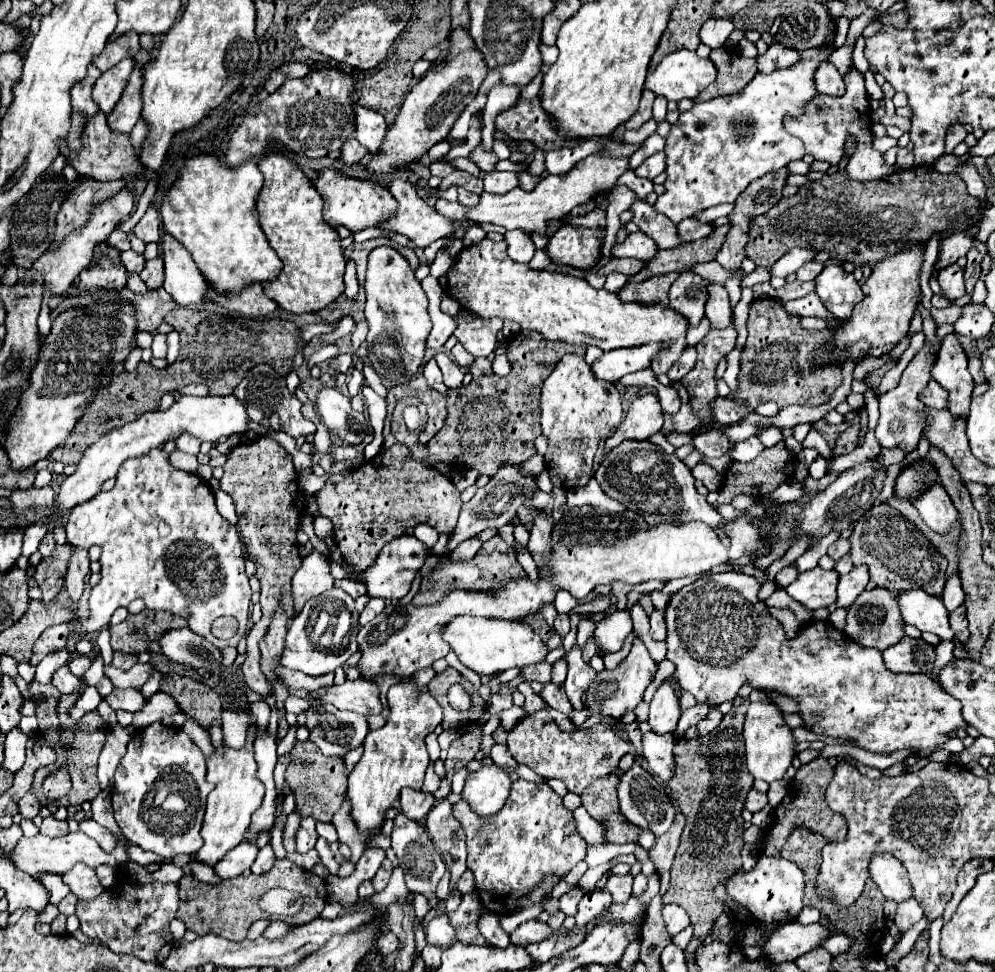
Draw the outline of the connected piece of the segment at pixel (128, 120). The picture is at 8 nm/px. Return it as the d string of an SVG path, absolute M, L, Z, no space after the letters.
M135 64L129 82L125 86L125 92L121 94L121 100L113 108L113 112L107 114L109 126L117 132L131 132L133 126L139 120L141 112L141 84L143 84L143 70L145 64Z

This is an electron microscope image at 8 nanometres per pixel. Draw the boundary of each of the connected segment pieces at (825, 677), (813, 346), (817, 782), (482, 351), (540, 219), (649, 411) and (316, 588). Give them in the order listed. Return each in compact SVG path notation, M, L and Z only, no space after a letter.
M719 572L705 574L671 596L665 608L667 660L671 660L677 668L675 676L681 684L681 690L691 692L697 702L713 700L715 706L733 702L745 684L749 684L753 690L777 692L797 702L803 728L823 738L841 738L853 742L855 746L877 754L891 754L903 748L939 748L949 740L947 734L951 730L967 726L965 720L961 720L961 704L943 692L933 678L927 674L889 672L879 650L863 648L861 644L849 640L849 636L845 636L827 620L813 620L805 624L795 638L787 638L783 626L769 614L769 606L759 600L759 590L761 584L755 576Z
M759 298L753 302L749 318L747 318L747 354L741 356L741 372L739 372L739 388L729 394L729 400L739 406L747 406L755 410L759 404L773 400L779 408L797 404L797 406L823 406L829 402L831 394L841 386L841 364L813 364L811 356L817 348L823 348L829 340L833 340L833 330L803 330L799 326L799 318L787 314L783 304L777 298Z
M815 758L797 770L793 784L789 784L787 788L785 798L775 808L775 820L765 838L765 844L769 844L769 836L773 836L773 848L761 848L761 856L781 856L781 848L789 838L789 832L793 832L793 828L809 828L825 836L829 842L841 842L847 836L847 824L843 816L835 814L825 802L825 790L833 780L833 776L835 776L835 768L827 762L827 758Z
M455 316L457 328L453 336L473 354L473 356L489 356L497 346L497 332L503 328L503 320L499 318L463 318Z
M591 154L585 160L581 160L567 174L559 174L559 176L549 174L549 176L541 178L541 182L533 188L533 192L523 192L523 188L513 188L505 196L483 192L481 202L475 208L465 208L459 202L447 202L445 198L437 198L435 210L441 212L443 216L447 216L449 220L471 218L475 222L499 224L505 230L523 228L523 230L527 230L531 234L547 236L551 220L561 220L577 204L585 204L585 202L589 202L591 198L595 198L599 194L609 194L617 186L617 180L621 178L621 174L625 174L627 170L631 170L629 168L629 156L611 158L611 156L605 156L605 154Z
M647 392L647 394L639 396L637 400L633 400L623 424L617 428L617 432L613 436L607 438L605 452L627 438L645 440L661 428L663 428L663 410L661 410L659 398L657 398L657 394Z
M313 550L307 558L303 558L301 568L293 576L295 610L301 612L301 608L307 600L333 588L333 584L335 584L335 578L331 576L329 562L317 550Z

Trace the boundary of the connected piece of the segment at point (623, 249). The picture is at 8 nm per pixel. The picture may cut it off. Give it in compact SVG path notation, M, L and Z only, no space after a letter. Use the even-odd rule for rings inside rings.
M633 232L625 238L625 242L613 246L615 258L635 258L635 260L651 260L657 252L657 244L643 232Z

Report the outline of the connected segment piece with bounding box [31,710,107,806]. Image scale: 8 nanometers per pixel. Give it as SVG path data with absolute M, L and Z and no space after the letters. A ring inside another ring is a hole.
M93 710L93 712L87 712L79 722L77 722L77 730L75 730L75 740L71 744L69 750L63 750L63 746L59 744L59 748L55 750L57 752L57 760L53 766L49 768L39 768L35 772L35 780L33 780L33 792L35 796L41 800L43 806L49 806L49 804L57 804L57 806L79 806L81 802L85 800L93 800L97 794L99 794L99 782L97 782L97 758L99 758L99 752L103 750L103 744L105 744L105 730L107 730L107 724L101 720L99 712ZM61 764L67 764L69 768L69 774L71 774L71 782L73 782L73 788L71 792L65 796L65 798L59 798L59 800L47 800L43 798L43 792L41 792L41 784L43 784L43 778L47 776L47 772L51 770L57 770Z

